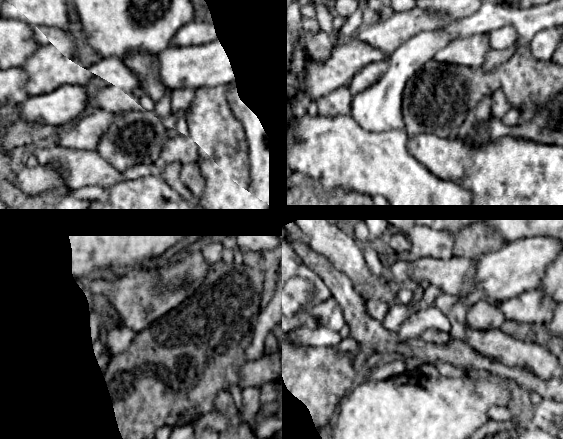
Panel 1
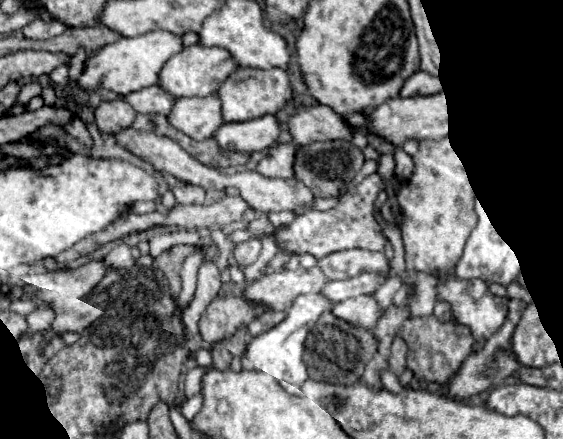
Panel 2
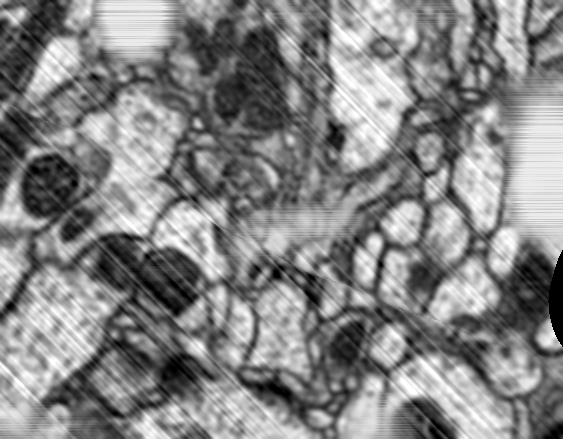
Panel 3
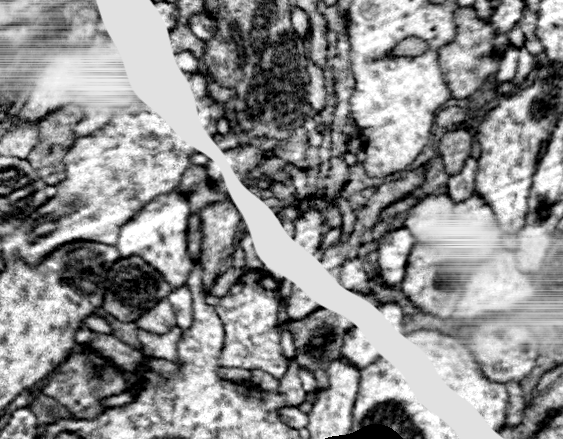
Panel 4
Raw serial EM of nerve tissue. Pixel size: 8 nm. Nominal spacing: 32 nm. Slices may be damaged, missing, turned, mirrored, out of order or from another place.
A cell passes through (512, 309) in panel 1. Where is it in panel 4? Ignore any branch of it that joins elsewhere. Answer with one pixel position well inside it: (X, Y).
(462, 186)

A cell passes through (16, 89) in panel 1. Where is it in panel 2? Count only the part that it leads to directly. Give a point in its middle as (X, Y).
(196, 117)

